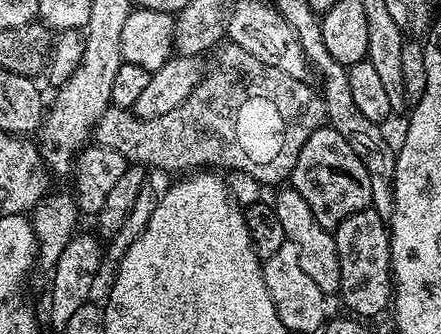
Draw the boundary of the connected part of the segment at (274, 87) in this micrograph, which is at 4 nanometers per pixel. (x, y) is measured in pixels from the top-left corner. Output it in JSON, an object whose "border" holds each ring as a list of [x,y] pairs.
{"border":[[[229,50],[221,57],[218,65],[201,76],[194,91],[178,107],[166,111],[165,115],[141,118],[133,112],[108,106],[93,129],[95,144],[110,147],[123,155],[127,162],[142,167],[186,171],[226,165],[228,169],[250,174],[261,185],[283,184],[291,176],[306,139],[325,124],[323,98],[306,83],[307,80],[294,77],[249,52]]]}

